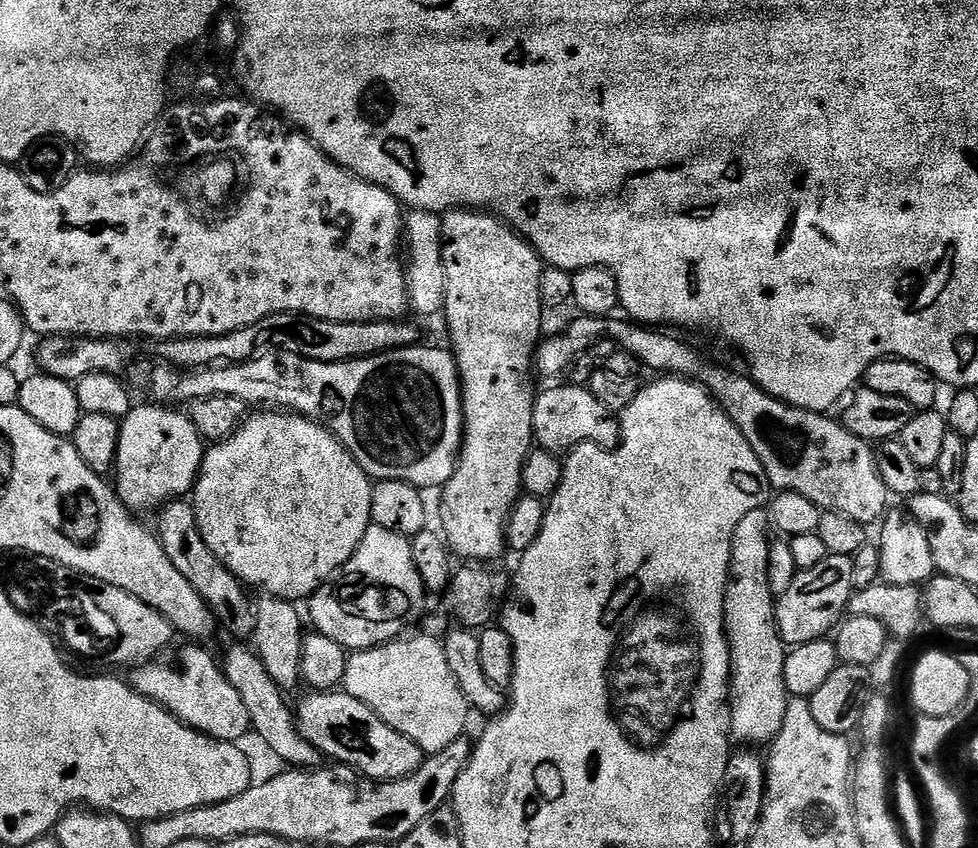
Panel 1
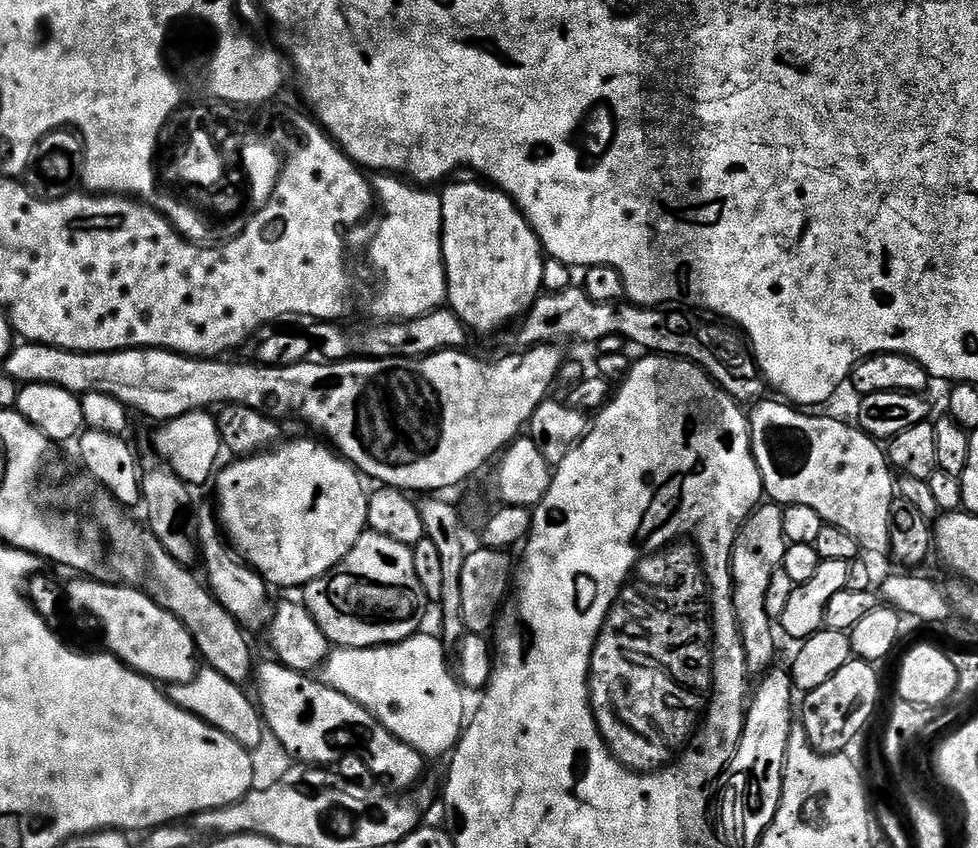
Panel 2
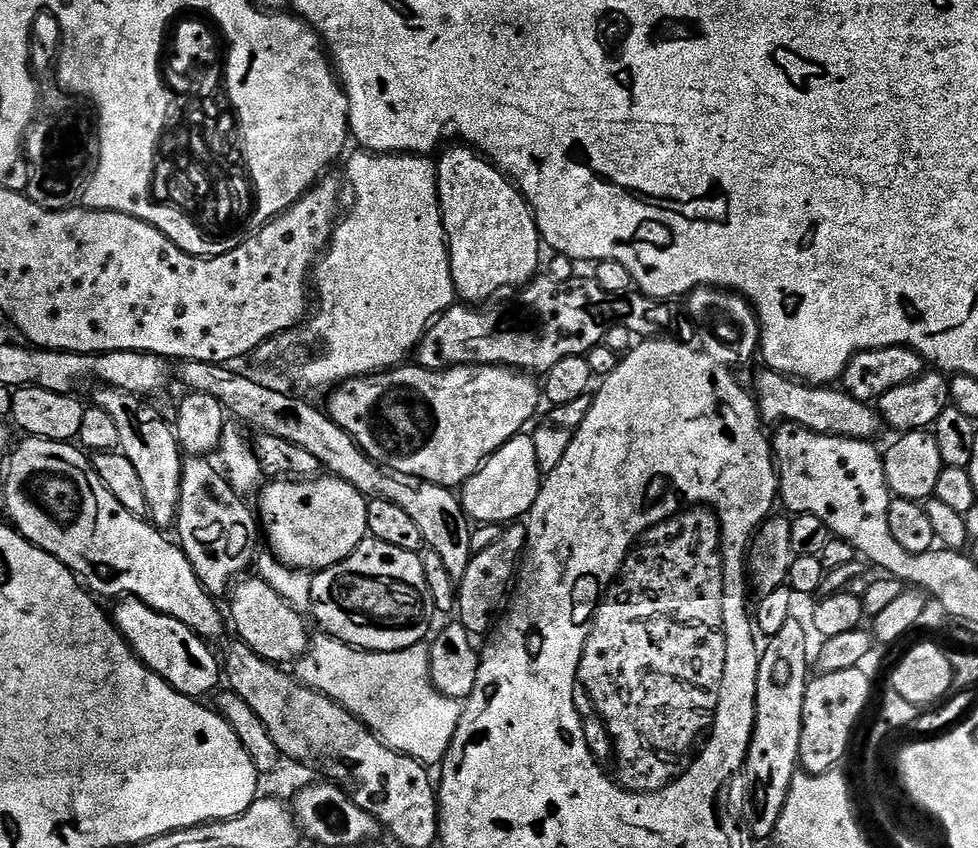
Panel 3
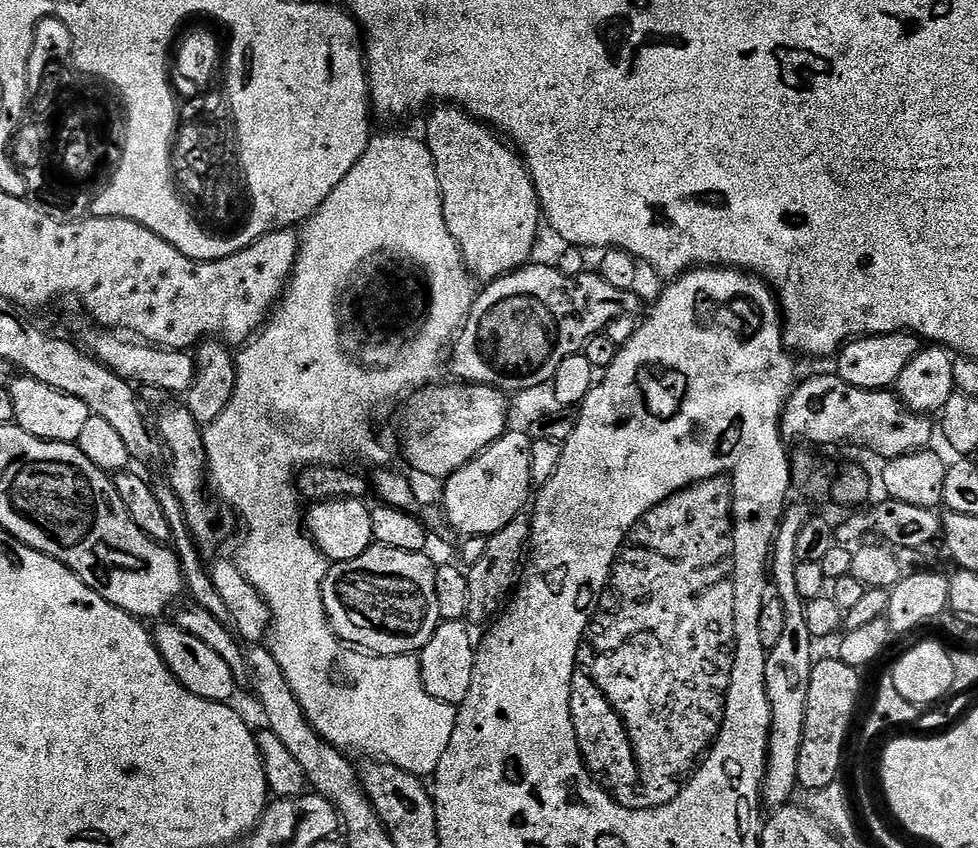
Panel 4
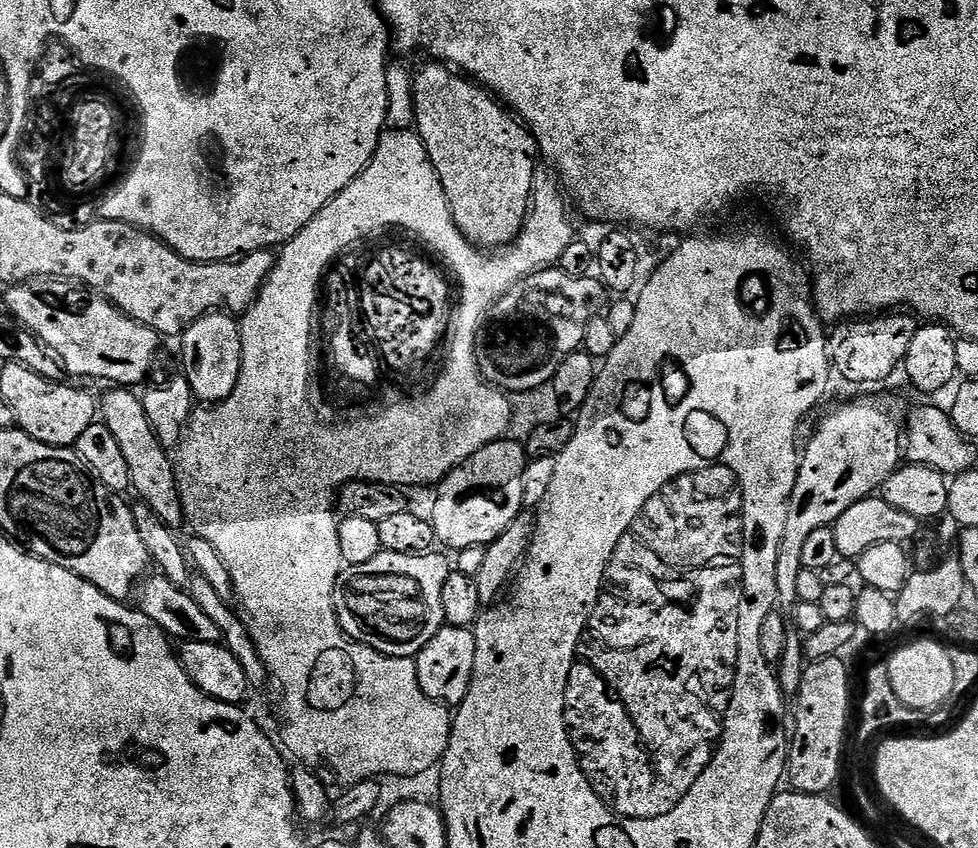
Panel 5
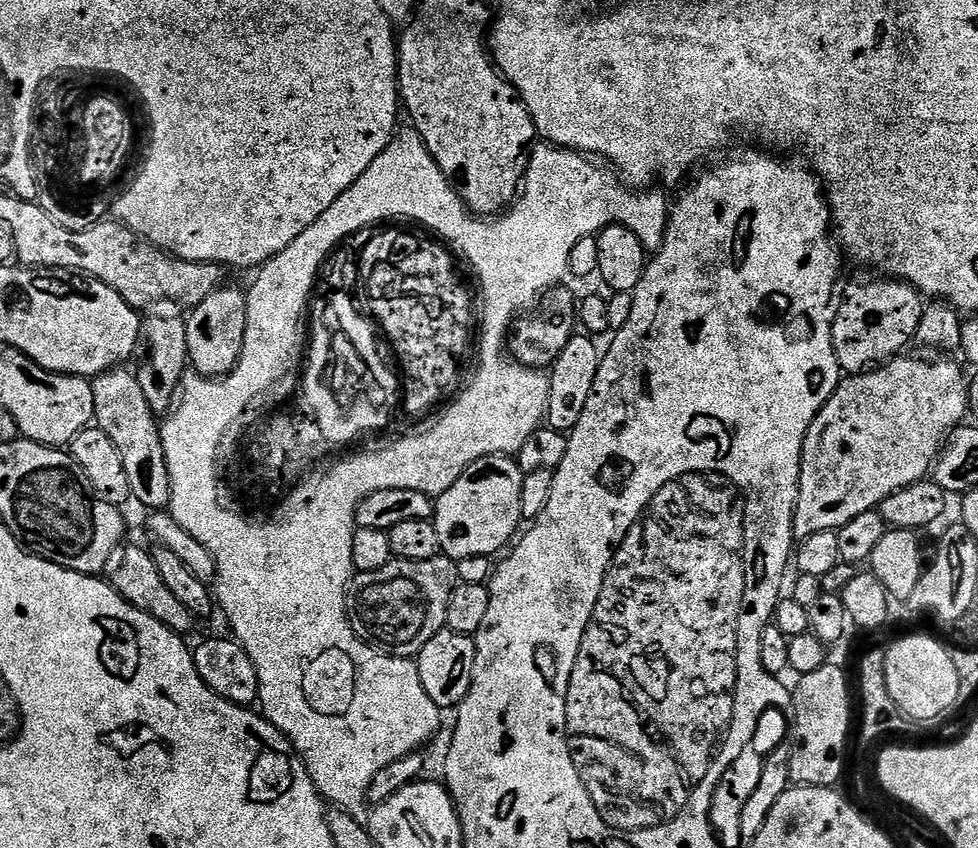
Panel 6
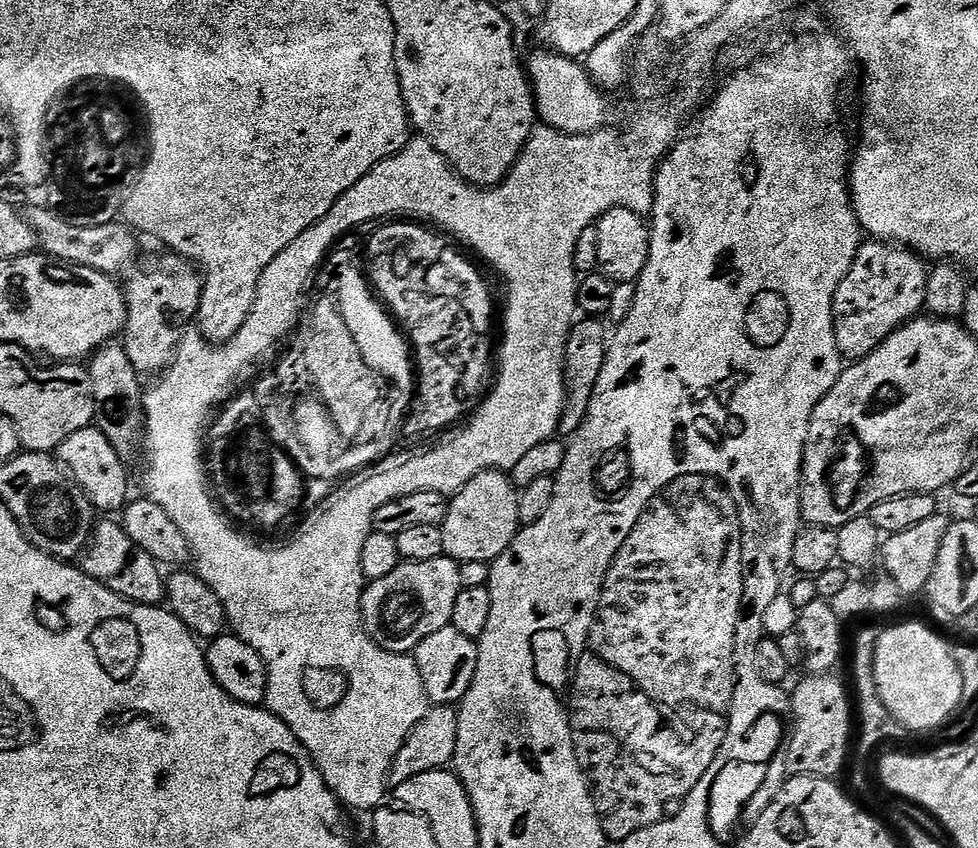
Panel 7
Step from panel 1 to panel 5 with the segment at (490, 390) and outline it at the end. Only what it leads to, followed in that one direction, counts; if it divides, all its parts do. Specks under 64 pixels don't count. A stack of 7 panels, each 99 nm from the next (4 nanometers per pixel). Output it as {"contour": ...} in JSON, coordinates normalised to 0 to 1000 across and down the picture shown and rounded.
{"contour":[[[438,73],[438,77],[430,83],[425,90],[425,96],[421,99],[421,123],[425,126],[425,147],[424,154],[427,157],[429,165],[436,172],[440,191],[448,205],[448,210],[454,221],[454,228],[460,243],[460,252],[468,267],[470,275],[479,282],[482,288],[487,289],[492,295],[510,295],[518,292],[532,278],[532,272],[536,270],[536,262],[540,257],[542,249],[542,237],[544,235],[544,224],[546,213],[549,211],[548,189],[550,190],[550,171],[544,157],[539,150],[508,114],[504,113],[498,104],[492,104],[490,99],[484,97],[480,91],[455,78],[450,73]]]}

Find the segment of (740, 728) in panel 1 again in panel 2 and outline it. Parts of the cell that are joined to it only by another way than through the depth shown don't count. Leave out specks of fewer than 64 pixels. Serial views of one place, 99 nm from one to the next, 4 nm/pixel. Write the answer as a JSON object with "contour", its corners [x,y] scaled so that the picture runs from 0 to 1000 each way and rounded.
{"contour":[[[778,593],[755,625],[748,650],[748,721],[759,748],[765,791],[769,795],[784,792],[790,787],[792,778],[789,777],[793,774],[794,746],[791,733],[783,724],[783,696],[787,696],[787,682],[799,673],[807,643],[804,625],[800,621],[801,610],[802,599],[799,596]]]}

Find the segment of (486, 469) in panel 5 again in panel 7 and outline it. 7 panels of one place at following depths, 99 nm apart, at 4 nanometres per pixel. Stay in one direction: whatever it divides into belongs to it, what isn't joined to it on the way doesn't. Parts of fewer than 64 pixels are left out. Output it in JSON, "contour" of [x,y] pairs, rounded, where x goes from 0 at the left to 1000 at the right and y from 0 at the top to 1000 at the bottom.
{"contour":[[[494,557],[476,568],[474,577],[458,592],[458,605],[452,619],[454,654],[470,665],[508,660],[534,621],[530,611],[531,586],[519,557]]]}

